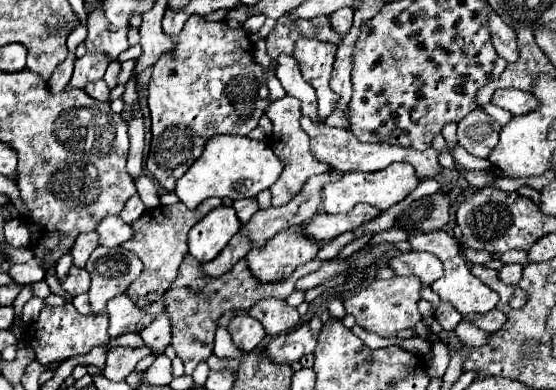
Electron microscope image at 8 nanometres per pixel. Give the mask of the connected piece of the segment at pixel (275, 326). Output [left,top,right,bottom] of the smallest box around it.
[249,299,299,337]

